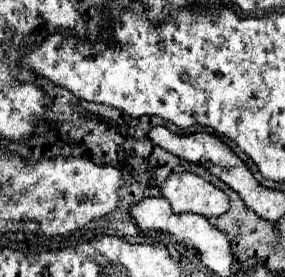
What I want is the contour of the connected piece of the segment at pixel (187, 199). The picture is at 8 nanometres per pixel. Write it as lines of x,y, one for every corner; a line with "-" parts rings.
171,173
161,185
161,197
165,197
175,213
193,211
205,217
219,217
229,209
227,195
213,187
209,181
195,173

